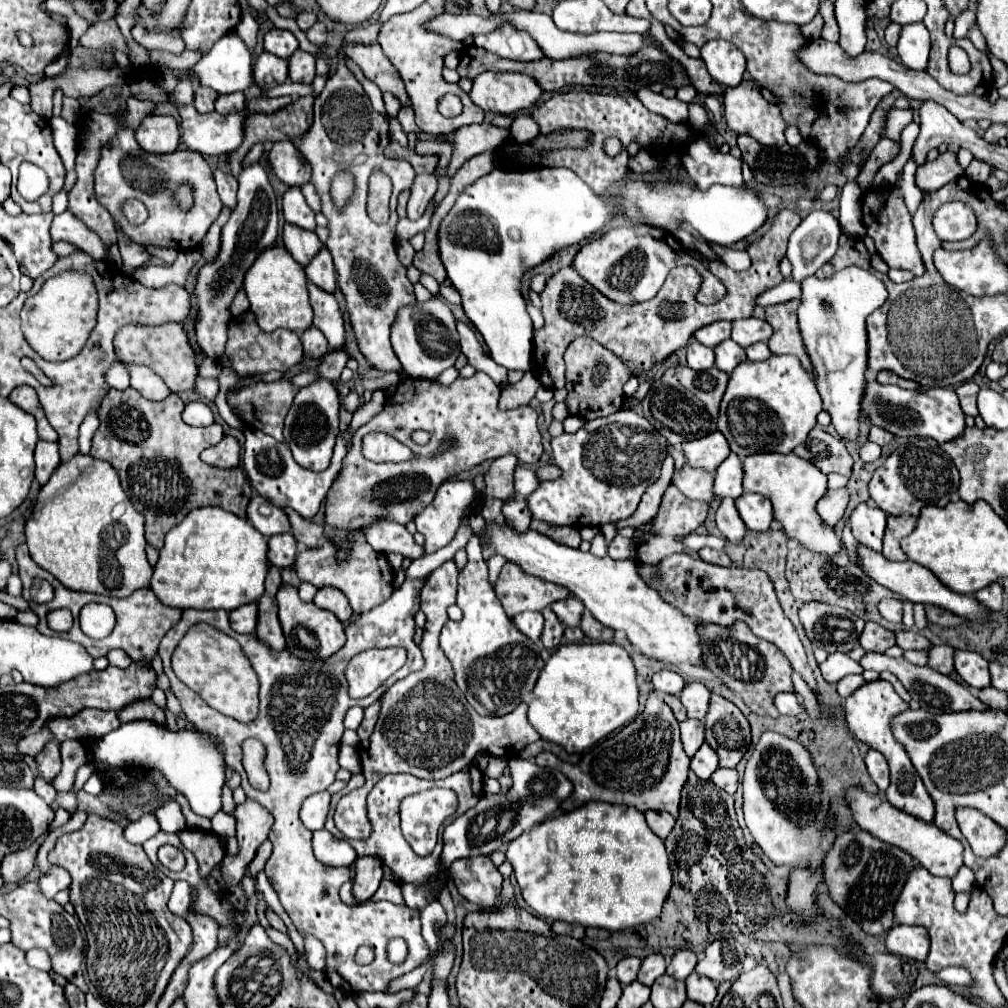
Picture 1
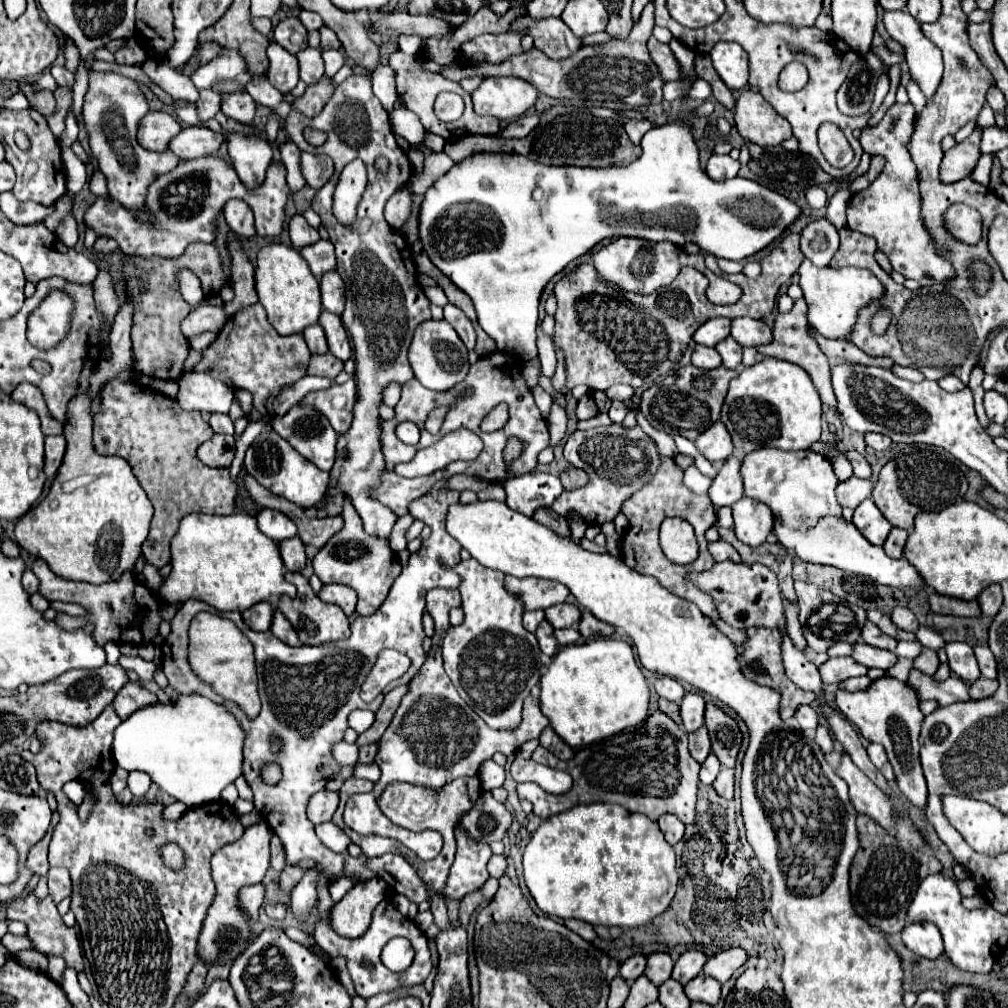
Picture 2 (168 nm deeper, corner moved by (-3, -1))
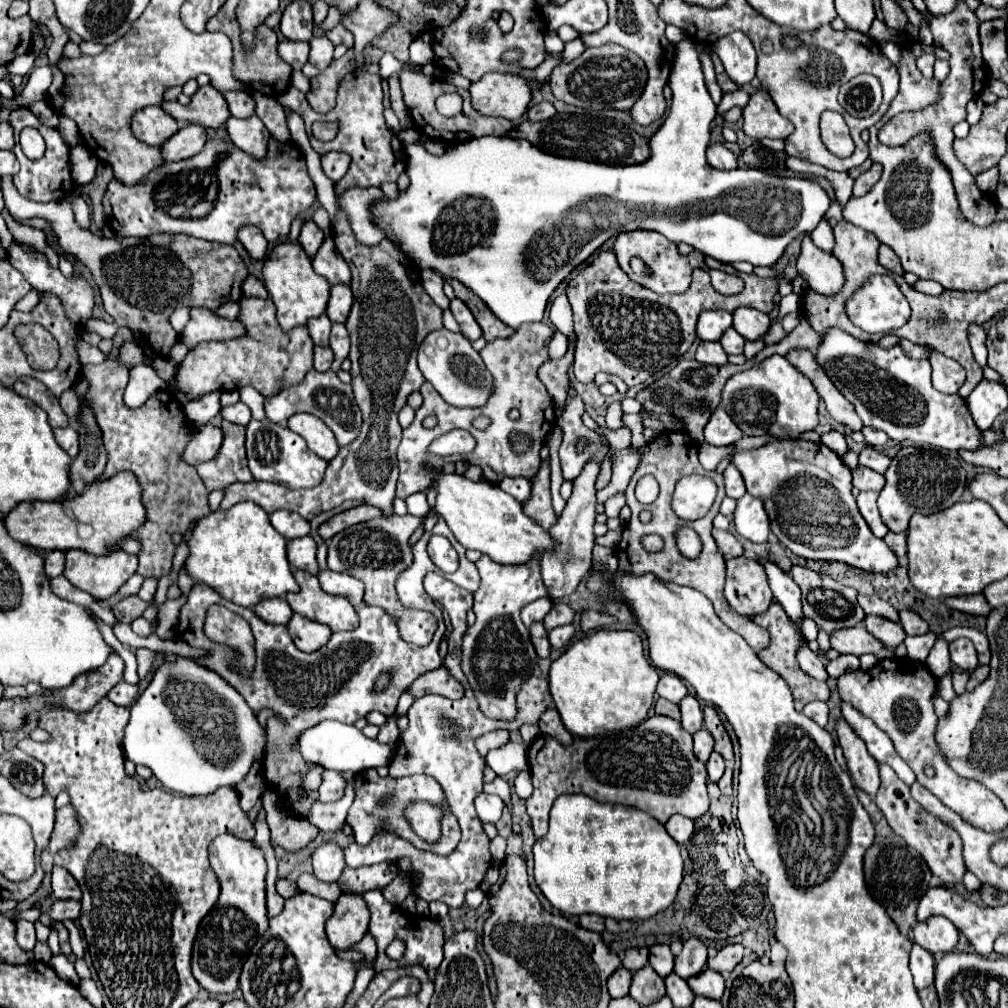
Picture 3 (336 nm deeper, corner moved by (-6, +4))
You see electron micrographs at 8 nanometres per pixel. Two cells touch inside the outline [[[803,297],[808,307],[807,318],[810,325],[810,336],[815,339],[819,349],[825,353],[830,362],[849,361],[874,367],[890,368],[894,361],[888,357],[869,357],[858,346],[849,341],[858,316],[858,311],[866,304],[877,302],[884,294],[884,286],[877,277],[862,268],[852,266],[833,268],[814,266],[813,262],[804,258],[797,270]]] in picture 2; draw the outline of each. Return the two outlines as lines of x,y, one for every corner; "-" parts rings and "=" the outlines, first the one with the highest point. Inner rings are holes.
804,258
797,270
799,283
803,291
803,297
808,307
808,325
816,330
816,333
835,340
849,341
858,316
858,311
866,304
877,302
884,294
884,286
877,277
862,268
852,266
833,268
814,266
813,262
=
813,327
809,328
810,336
815,339
819,349
825,353
825,356
830,362
849,361
863,365
874,367
890,368
894,361
888,357
869,357
869,355
862,352
858,346
854,346
851,342
835,340
816,333

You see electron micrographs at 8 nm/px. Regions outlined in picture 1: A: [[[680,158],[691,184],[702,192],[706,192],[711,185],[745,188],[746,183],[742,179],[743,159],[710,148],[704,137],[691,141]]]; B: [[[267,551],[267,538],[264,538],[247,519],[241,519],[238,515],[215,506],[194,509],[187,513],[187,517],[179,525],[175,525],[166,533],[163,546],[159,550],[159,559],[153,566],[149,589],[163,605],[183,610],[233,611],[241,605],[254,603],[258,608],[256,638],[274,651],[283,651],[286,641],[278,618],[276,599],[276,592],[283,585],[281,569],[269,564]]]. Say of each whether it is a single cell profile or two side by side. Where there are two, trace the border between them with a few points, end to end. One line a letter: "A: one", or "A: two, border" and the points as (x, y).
A: one
B: two, border (269, 564), (264, 577), (263, 593), (254, 603)

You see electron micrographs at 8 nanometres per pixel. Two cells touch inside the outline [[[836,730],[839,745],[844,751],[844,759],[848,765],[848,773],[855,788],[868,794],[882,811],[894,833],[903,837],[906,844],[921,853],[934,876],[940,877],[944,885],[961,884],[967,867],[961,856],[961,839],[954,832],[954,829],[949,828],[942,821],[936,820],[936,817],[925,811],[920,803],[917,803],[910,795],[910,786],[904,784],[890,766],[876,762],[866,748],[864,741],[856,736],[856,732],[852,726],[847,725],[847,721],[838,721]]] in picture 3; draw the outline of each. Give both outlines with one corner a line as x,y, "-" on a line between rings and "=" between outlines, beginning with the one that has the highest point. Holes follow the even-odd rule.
840,720
836,725
840,747
844,751
844,759
848,773
855,788
864,791
874,800
878,788
878,763
870,755
864,741
856,736
852,726
847,721
=
878,764
878,788
873,801
882,811
890,828
903,837
906,844
921,853
932,874
940,877
944,885
961,884
967,867
961,856
960,837
954,829
936,820
936,817
925,811
910,793
910,786
904,784
890,766

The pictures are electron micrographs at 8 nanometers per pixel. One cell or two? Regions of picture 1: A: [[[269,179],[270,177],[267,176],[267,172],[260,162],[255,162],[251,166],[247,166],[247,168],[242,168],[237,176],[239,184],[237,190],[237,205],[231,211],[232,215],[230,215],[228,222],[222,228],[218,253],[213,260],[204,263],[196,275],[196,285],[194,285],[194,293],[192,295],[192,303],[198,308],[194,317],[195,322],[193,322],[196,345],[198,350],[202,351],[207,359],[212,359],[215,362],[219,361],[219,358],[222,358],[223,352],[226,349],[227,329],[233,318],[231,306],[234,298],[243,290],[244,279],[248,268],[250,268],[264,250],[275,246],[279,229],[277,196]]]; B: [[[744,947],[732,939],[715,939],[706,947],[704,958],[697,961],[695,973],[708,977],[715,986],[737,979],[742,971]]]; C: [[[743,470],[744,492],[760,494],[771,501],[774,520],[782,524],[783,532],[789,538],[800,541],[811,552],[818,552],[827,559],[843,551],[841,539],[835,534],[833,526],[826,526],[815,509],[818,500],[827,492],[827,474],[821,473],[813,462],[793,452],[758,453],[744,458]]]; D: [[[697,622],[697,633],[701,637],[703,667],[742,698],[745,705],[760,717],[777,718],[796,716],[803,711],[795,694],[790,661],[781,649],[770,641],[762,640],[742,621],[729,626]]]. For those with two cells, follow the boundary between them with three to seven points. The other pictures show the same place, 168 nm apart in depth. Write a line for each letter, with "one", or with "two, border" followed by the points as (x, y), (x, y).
A: one
B: one
C: one
D: two, border (794, 692), (780, 691), (773, 698), (773, 705), (781, 715)

